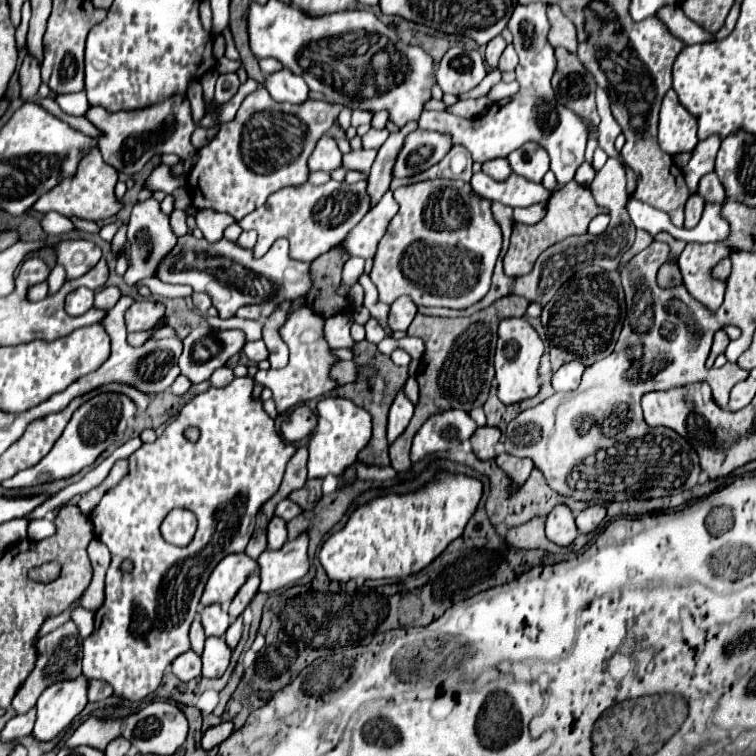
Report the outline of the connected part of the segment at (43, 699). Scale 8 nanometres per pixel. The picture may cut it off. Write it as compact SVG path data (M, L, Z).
M87 679L61 681L51 685L37 701L33 737L37 741L57 739L87 705Z

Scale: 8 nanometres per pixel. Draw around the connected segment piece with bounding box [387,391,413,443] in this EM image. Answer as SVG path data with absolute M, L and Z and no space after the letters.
M401 391L389 411L389 429L387 429L389 443L393 443L407 429L411 417L413 417L413 405L409 403L409 399Z

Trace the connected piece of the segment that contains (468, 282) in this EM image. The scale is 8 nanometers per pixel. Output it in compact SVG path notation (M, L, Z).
M433 179L421 181L393 191L395 201L399 203L399 213L389 223L385 237L379 241L375 253L375 265L371 275L373 285L379 291L379 299L391 305L397 297L409 295L417 305L423 307L449 307L449 309L467 309L479 303L491 289L491 277L495 263L501 253L503 235L493 217L491 201L479 197L469 183L453 179Z

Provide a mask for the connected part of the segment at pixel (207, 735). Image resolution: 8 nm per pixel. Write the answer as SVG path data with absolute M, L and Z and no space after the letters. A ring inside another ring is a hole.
M221 723L221 725L215 725L211 729L207 729L203 733L203 739L201 739L201 747L205 751L211 751L213 747L221 745L225 739L229 739L233 733L233 723Z

